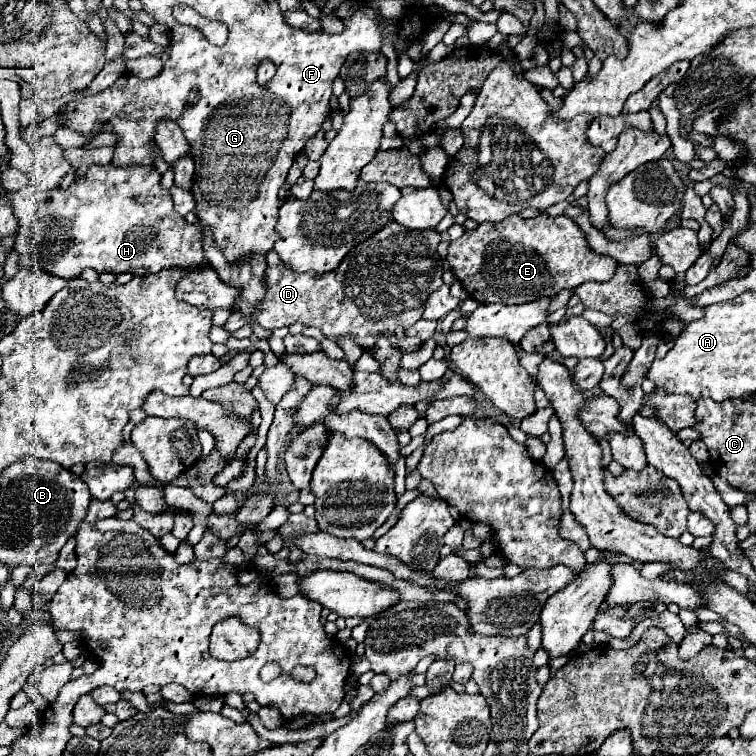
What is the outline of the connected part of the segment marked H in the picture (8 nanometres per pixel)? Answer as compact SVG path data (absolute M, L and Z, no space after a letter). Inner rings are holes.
M105 164L105 166L91 166L87 170L85 176L75 178L73 184L67 190L53 190L53 192L39 192L33 188L21 188L15 192L9 192L7 200L19 220L19 230L17 230L17 242L15 242L15 252L19 252L19 266L27 266L31 270L47 270L55 276L61 278L75 278L79 276L85 268L93 268L95 272L113 272L113 274L121 274L121 272L129 272L129 274L151 274L151 272L161 272L165 268L191 268L191 266L199 266L205 256L203 256L203 234L201 234L201 224L189 224L183 216L179 216L173 210L173 200L169 190L163 190L159 186L159 172L157 168L117 168L113 164Z

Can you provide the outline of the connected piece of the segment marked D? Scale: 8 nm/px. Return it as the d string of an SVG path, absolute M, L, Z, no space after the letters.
M389 222L369 240L357 244L335 270L321 276L313 272L293 272L283 266L277 252L271 250L267 252L265 298L249 316L243 316L239 308L233 310L223 328L233 332L243 324L257 322L265 330L275 330L301 322L321 328L331 340L335 336L351 336L363 350L371 350L375 334L393 334L397 326L413 326L421 318L427 296L443 286L443 268L437 254L439 242L441 236L437 230L407 230L397 222Z

